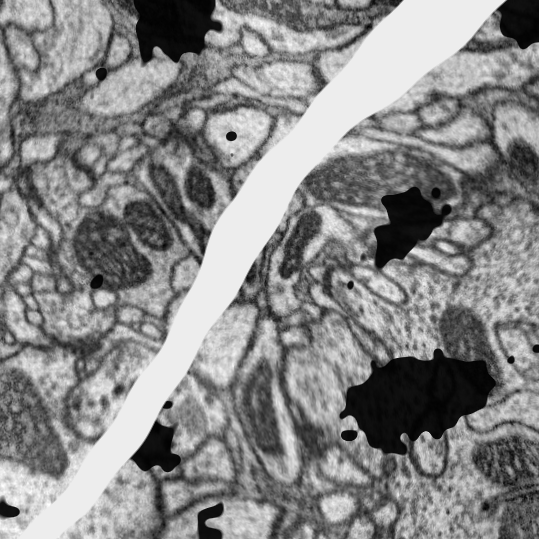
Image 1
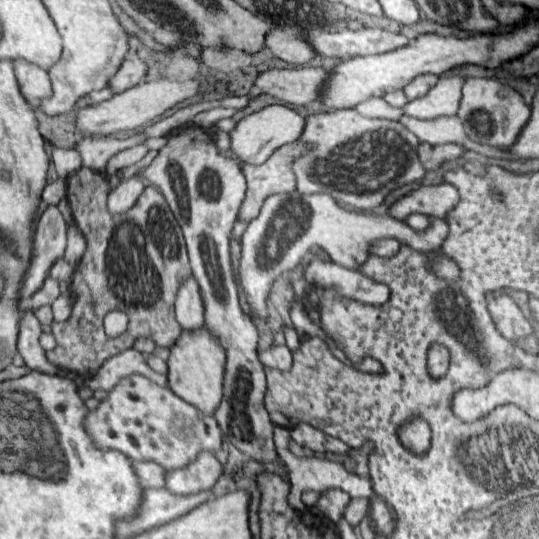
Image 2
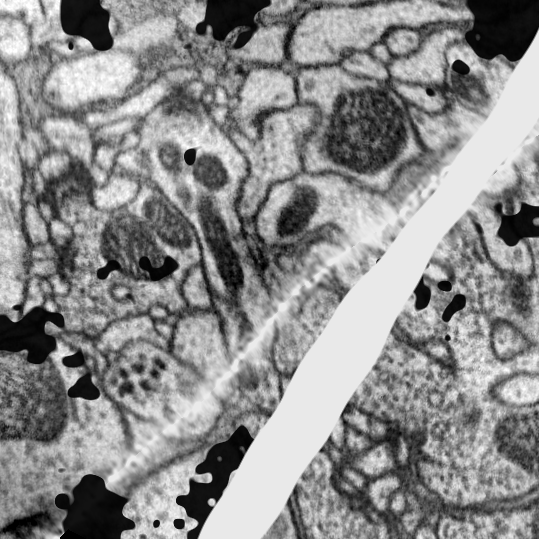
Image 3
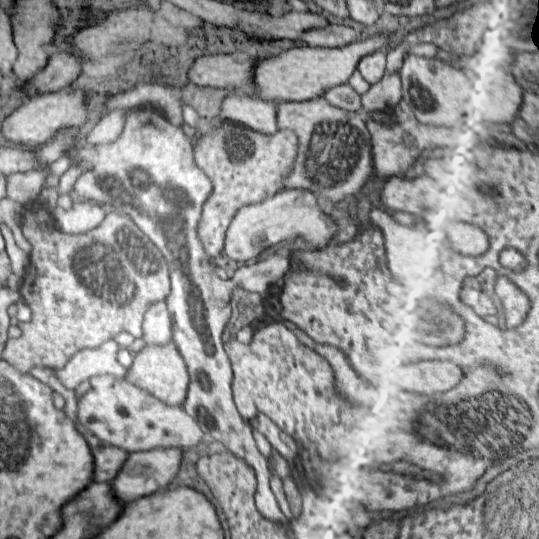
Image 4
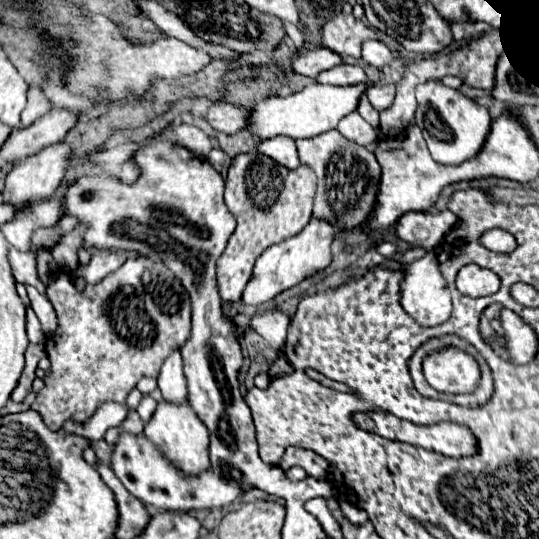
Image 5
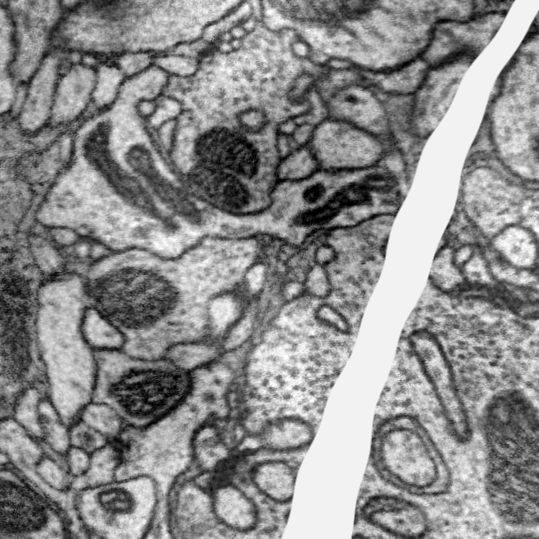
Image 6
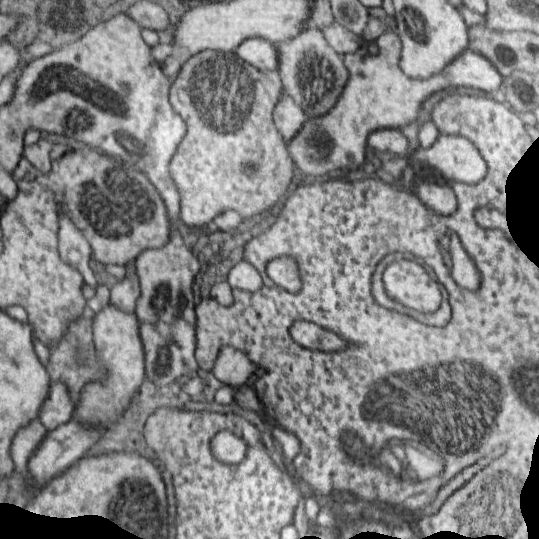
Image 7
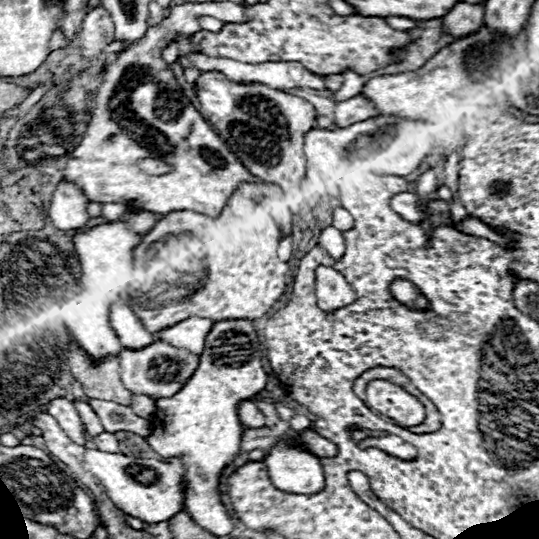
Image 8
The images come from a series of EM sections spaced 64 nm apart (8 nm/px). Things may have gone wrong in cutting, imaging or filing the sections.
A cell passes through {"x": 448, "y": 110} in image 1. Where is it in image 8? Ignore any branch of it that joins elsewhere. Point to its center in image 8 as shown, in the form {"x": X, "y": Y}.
{"x": 107, "y": 443}

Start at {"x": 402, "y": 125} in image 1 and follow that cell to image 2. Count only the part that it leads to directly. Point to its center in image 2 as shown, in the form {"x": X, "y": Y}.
{"x": 396, "y": 99}

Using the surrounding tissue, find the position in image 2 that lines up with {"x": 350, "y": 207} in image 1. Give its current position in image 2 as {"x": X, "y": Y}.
{"x": 339, "y": 196}

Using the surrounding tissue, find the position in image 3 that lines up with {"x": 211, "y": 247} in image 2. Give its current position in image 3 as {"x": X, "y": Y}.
{"x": 221, "y": 234}

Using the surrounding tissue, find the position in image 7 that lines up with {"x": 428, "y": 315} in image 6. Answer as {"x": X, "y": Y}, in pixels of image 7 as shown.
{"x": 276, "y": 345}

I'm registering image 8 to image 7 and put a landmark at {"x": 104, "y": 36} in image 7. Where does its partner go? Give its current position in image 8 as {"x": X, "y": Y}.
{"x": 85, "y": 164}

